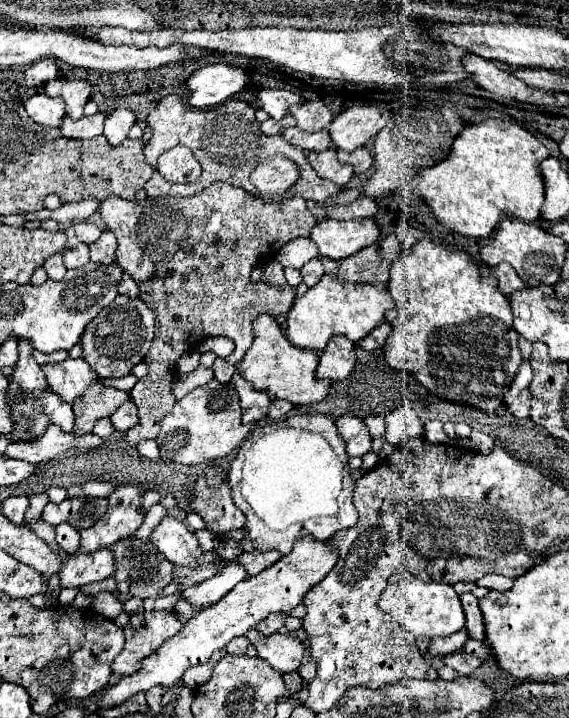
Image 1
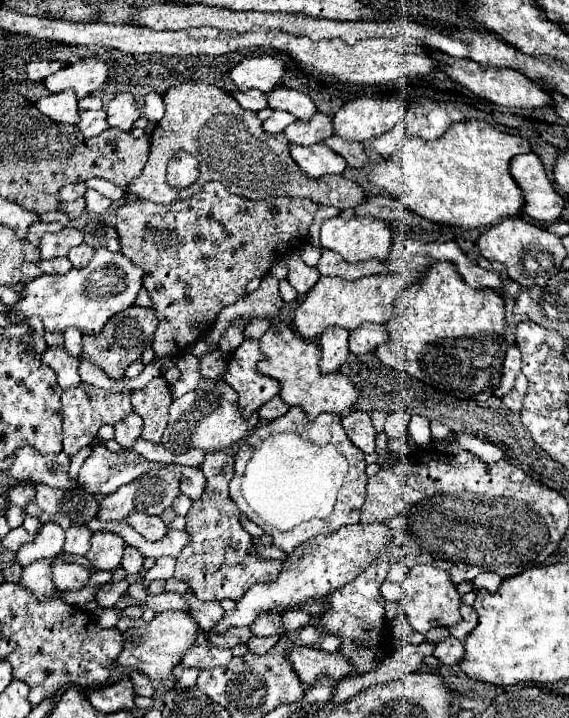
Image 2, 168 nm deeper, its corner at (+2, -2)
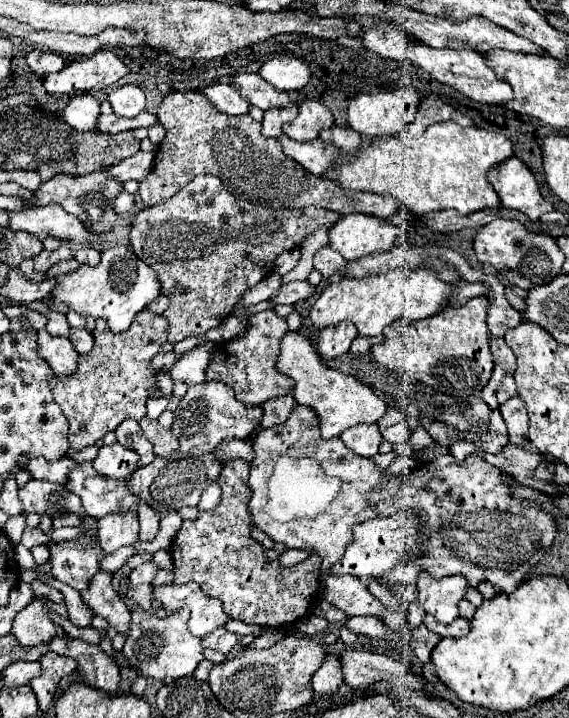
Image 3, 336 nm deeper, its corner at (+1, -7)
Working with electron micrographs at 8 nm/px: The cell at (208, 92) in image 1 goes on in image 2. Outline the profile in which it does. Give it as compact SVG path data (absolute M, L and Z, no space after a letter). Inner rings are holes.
M252 56L232 66L228 72L228 78L242 92L248 92L252 88L270 92L276 84L280 84L280 78L284 76L284 72L286 72L286 64L280 58Z

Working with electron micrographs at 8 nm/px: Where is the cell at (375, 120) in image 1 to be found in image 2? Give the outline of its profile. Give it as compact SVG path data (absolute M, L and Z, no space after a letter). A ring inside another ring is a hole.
M356 98L346 102L332 118L334 134L348 142L364 142L388 132L404 116L400 98Z

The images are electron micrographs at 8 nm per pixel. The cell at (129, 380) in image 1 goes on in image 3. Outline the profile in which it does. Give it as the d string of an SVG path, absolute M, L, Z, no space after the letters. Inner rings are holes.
M169 351L169 353L161 353L159 357L153 359L153 365L159 369L159 371L169 371L175 361L181 357L181 353L175 353L175 351Z

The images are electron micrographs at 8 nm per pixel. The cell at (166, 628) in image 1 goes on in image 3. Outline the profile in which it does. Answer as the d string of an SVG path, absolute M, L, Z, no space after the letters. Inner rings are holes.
M127 603L133 617L131 623L131 633L127 635L125 647L123 647L123 655L127 657L129 665L135 667L135 671L143 677L153 677L153 679L179 679L185 675L193 675L193 671L197 669L197 665L205 659L203 657L203 647L201 647L201 639L191 635L187 629L187 621L189 621L189 611L181 609L175 611L173 615L159 619L153 617L149 613L145 613L141 607Z

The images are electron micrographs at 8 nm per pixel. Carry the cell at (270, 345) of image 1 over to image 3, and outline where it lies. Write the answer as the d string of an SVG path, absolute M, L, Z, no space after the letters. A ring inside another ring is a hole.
M291 331L281 341L281 355L277 361L277 369L295 381L295 389L293 389L295 401L311 407L319 415L323 439L339 437L347 427L359 423L377 423L377 419L383 417L387 411L387 403L379 399L369 387L359 383L355 377L325 367L319 355L315 353L313 345L309 343L309 339L301 337L295 331Z

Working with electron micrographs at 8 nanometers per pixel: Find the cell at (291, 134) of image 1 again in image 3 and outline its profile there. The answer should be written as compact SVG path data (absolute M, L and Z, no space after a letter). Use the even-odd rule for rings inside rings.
M307 99L299 105L297 117L289 125L283 125L283 133L287 133L295 141L311 141L319 137L321 129L331 125L333 125L331 111L323 103Z

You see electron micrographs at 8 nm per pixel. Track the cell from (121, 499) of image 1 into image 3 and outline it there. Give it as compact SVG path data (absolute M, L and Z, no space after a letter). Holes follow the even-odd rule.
M189 451L189 453L173 453L169 457L155 457L149 465L139 467L139 471L135 471L129 479L131 491L133 495L139 495L141 499L145 499L147 503L151 503L151 507L159 513L159 515L167 515L171 511L177 511L185 505L193 507L199 503L199 497L203 493L203 489L207 485L211 485L213 481L217 481L221 469L223 469L223 459L215 457L215 451Z

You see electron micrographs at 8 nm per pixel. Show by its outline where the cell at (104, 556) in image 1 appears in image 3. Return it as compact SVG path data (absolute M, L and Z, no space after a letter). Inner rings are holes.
M105 515L99 519L99 543L105 553L113 553L123 545L131 545L137 541L139 521L137 515Z

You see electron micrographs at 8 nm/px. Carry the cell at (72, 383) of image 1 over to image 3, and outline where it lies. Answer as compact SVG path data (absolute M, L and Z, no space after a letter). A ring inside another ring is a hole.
M43 329L43 331L39 331L39 347L41 347L39 349L41 357L45 357L49 361L55 375L65 377L65 375L71 375L77 369L79 353L75 351L73 343L67 337L49 335Z

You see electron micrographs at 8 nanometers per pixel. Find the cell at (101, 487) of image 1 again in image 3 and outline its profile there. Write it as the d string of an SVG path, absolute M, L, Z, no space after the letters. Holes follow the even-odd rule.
M115 443L111 447L103 445L99 449L99 455L95 457L93 467L95 467L95 471L99 471L105 477L127 479L137 469L137 461L139 461L139 455L135 451Z

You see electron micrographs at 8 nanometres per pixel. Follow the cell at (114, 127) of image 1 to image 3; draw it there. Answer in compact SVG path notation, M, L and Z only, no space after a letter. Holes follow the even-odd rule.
M123 85L109 91L113 111L121 117L135 117L145 109L145 93L135 85Z

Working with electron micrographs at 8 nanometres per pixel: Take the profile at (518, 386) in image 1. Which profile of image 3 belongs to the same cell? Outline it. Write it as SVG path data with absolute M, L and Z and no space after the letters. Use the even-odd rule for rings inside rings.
M491 337L489 347L491 347L491 353L495 357L495 367L493 367L491 379L487 381L487 387L481 391L481 397L485 399L485 403L491 409L497 409L499 403L495 399L495 389L497 389L497 385L503 381L503 377L507 373L513 373L515 371L517 361L515 361L515 355L511 353L511 349L507 347L507 343L505 343L503 337Z

